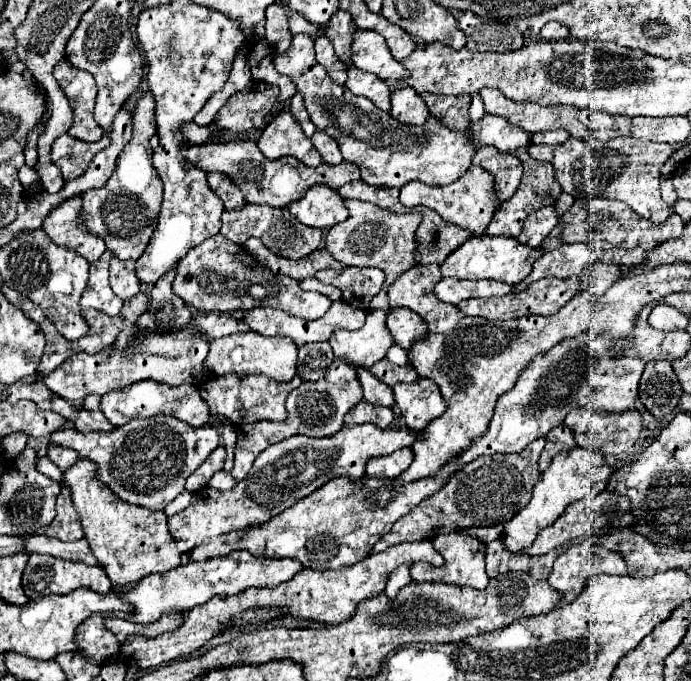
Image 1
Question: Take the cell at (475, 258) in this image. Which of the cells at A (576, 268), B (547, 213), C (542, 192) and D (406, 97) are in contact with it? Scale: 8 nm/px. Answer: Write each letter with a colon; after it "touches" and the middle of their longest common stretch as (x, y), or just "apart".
A: touches (530, 271)
B: touches (526, 244)
C: touches (500, 235)
D: apart

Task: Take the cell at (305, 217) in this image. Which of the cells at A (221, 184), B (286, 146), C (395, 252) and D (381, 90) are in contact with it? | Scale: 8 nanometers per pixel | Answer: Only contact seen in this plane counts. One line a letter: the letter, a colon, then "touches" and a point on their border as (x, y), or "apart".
A: apart
B: apart
C: touches (345, 218)
D: apart

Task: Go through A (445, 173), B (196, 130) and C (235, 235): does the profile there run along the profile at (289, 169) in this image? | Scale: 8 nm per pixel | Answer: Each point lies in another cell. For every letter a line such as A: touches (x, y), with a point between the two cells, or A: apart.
A: touches (356, 166)
B: touches (199, 143)
C: touches (266, 203)

